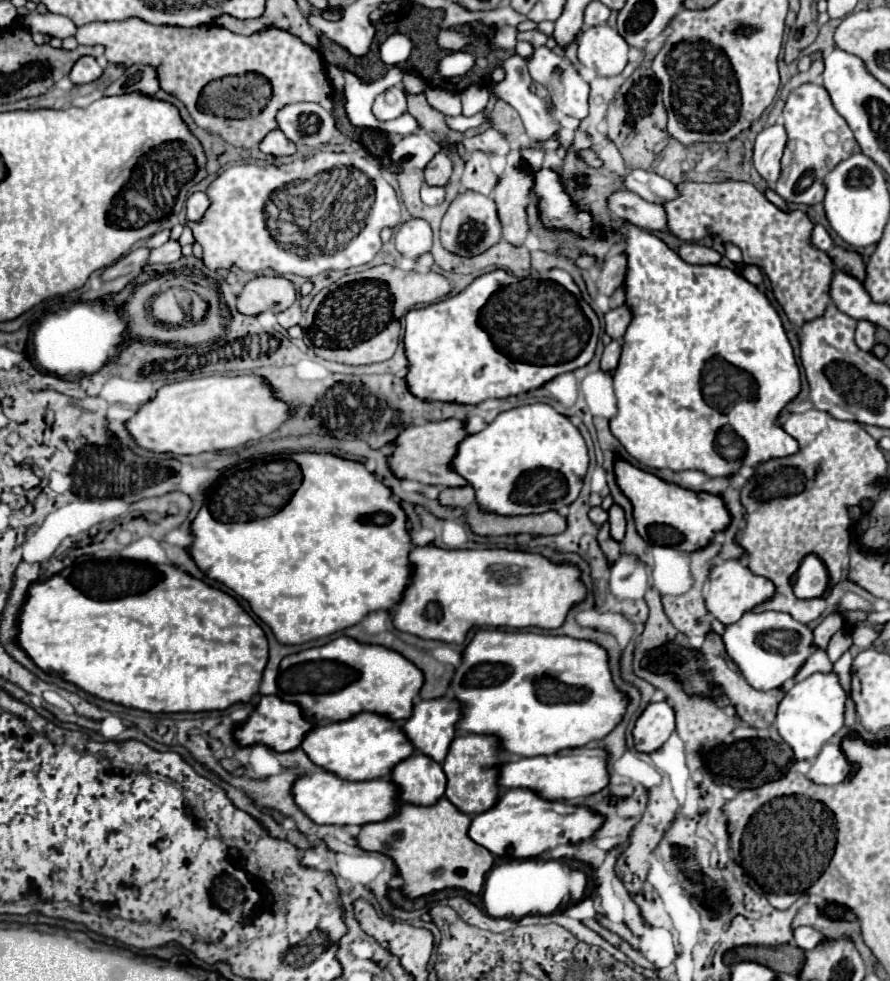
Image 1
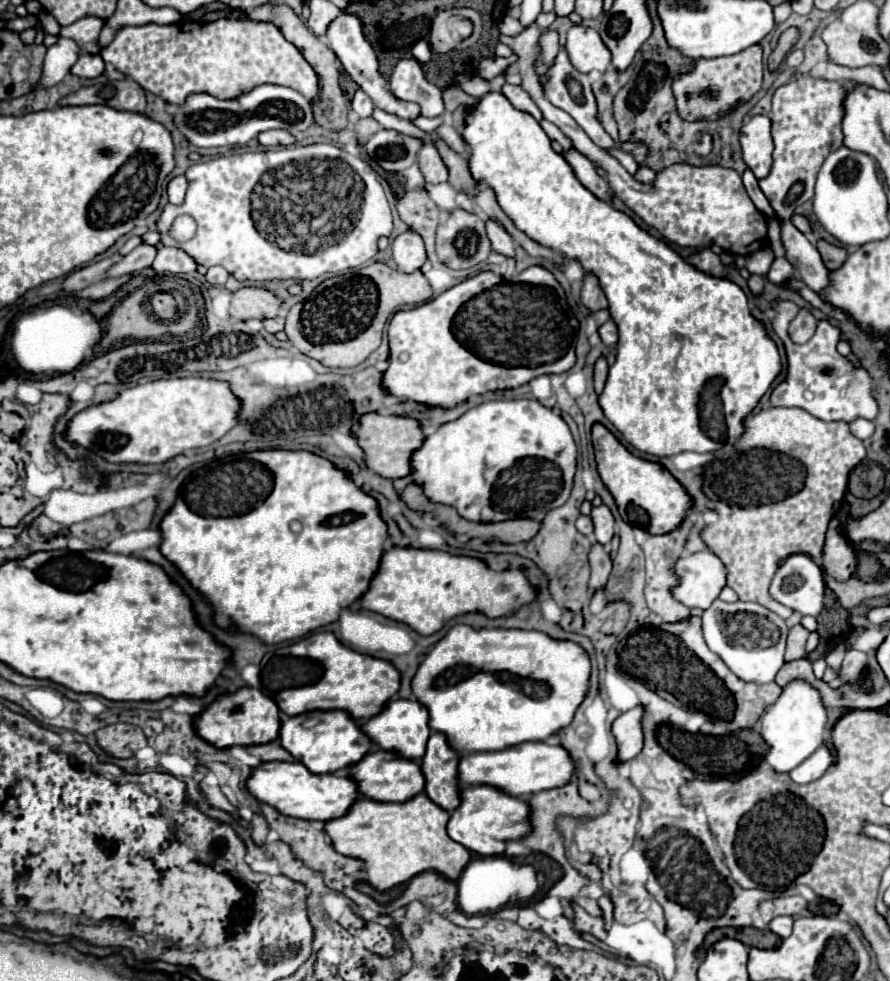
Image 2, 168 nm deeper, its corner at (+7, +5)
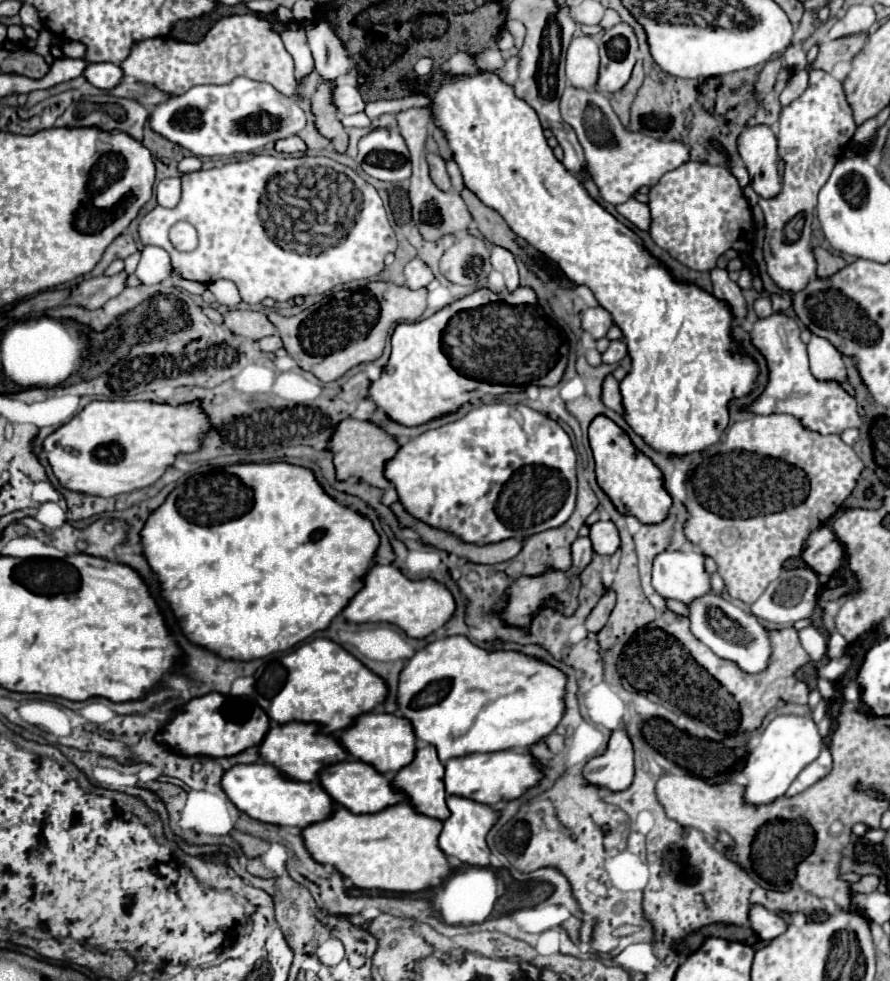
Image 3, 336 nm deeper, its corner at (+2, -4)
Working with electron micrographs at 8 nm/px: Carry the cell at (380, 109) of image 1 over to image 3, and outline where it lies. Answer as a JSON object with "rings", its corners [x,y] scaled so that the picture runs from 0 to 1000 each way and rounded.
{"rings":[[[388,83],[376,85],[374,95],[372,95],[372,101],[374,101],[374,107],[379,109],[379,113],[381,113],[383,117],[403,115],[403,113],[408,113],[408,109],[410,109],[410,103],[406,101],[406,97],[403,97],[403,93],[399,91],[399,87],[388,85]]]}

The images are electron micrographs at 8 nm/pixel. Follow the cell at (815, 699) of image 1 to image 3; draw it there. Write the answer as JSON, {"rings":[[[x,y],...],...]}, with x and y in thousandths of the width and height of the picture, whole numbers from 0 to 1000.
{"rings":[[[875,729],[866,737],[862,737],[851,761],[842,766],[837,780],[833,784],[833,788],[839,794],[835,810],[837,821],[860,821],[880,812],[891,794],[902,786],[902,782],[907,782],[911,776],[918,774],[922,761],[925,755],[911,731]]]}

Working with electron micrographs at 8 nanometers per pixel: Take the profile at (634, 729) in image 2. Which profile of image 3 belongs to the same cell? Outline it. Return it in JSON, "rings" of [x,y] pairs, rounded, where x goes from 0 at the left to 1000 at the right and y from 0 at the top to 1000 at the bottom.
{"rings":[[[698,743],[698,745],[689,745],[689,747],[687,747],[687,753],[684,753],[684,757],[682,757],[680,768],[662,774],[653,788],[655,788],[655,794],[657,794],[662,800],[680,802],[680,804],[684,804],[684,806],[689,806],[689,808],[704,804],[704,802],[711,798],[711,759],[709,759],[704,747],[702,747],[700,743]]]}

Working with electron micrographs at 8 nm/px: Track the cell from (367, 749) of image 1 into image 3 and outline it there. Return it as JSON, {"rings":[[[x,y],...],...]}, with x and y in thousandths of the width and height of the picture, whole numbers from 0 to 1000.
{"rings":[[[307,737],[298,749],[298,753],[291,759],[291,772],[298,778],[307,778],[316,786],[316,790],[325,790],[325,794],[334,796],[352,796],[356,794],[356,788],[372,780],[390,774],[390,766],[370,749],[358,747],[358,741],[352,737],[320,737],[311,739]]]}

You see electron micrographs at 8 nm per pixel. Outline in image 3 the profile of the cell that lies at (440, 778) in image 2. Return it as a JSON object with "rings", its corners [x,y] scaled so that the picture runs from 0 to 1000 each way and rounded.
{"rings":[[[471,757],[469,759],[469,770],[464,772],[464,778],[460,778],[460,782],[453,782],[444,792],[442,792],[442,802],[446,806],[451,806],[457,817],[462,819],[462,823],[480,833],[500,837],[504,833],[504,825],[500,821],[500,800],[498,800],[498,788],[500,782],[496,780],[496,776],[491,774],[491,766],[487,759],[480,757]]]}

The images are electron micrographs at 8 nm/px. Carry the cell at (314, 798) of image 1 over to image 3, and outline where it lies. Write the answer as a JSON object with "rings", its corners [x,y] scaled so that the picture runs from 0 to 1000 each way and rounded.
{"rings":[[[289,776],[280,780],[262,780],[248,792],[248,804],[262,817],[262,821],[278,829],[282,835],[304,841],[327,841],[327,843],[345,843],[349,839],[363,837],[374,829],[374,817],[363,806],[358,796],[327,796],[320,794],[311,782]]]}

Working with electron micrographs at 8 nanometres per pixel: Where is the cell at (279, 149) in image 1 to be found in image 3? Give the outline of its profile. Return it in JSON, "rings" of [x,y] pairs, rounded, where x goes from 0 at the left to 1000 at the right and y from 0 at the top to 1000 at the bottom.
{"rings":[[[329,138],[329,140],[322,140],[322,142],[311,144],[311,146],[309,146],[309,152],[316,154],[316,156],[329,158],[329,156],[340,156],[340,154],[345,154],[345,148],[343,148],[334,138]]]}

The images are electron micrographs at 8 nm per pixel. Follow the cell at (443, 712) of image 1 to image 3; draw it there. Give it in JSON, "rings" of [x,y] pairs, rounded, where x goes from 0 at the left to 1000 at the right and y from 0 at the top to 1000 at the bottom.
{"rings":[[[408,727],[403,729],[379,753],[388,766],[392,766],[394,772],[399,772],[406,778],[412,778],[421,782],[428,790],[435,794],[442,794],[442,790],[462,778],[464,766],[466,766],[466,749],[462,745],[462,737],[453,731],[435,729],[435,727]]]}

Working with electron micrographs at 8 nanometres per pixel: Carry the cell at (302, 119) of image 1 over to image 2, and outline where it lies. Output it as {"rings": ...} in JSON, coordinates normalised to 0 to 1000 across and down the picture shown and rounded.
{"rings":[[[290,88],[281,96],[267,102],[245,102],[234,96],[216,96],[209,106],[198,108],[196,126],[222,151],[249,151],[249,149],[274,149],[274,145],[288,141],[297,133],[317,130],[326,137],[344,135],[351,126],[351,104],[337,94],[319,88]]]}

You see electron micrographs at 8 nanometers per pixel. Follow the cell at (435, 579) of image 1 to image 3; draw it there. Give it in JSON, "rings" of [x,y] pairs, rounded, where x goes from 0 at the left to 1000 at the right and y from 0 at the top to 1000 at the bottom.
{"rings":[[[417,576],[408,588],[408,598],[397,607],[397,611],[385,621],[385,629],[392,635],[439,635],[453,641],[460,649],[475,651],[498,639],[511,623],[511,613],[500,596],[475,590],[457,590],[444,576]]]}

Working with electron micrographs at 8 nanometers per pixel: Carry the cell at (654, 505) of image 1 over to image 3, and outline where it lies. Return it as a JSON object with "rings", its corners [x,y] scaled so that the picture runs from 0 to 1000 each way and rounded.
{"rings":[[[671,423],[662,433],[662,454],[669,468],[671,492],[689,511],[693,521],[700,525],[711,525],[720,533],[740,533],[749,527],[756,511],[745,496],[743,480],[709,452],[704,441],[693,431],[680,423]]]}

